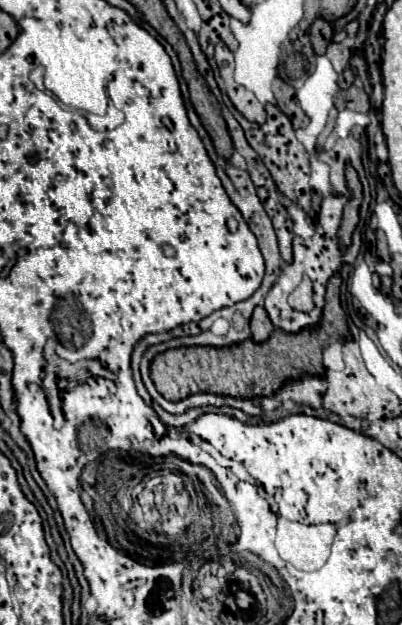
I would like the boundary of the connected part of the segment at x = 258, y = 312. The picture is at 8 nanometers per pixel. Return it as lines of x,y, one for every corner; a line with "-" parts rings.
258,306
250,318
250,330
252,330
252,340
254,342
264,342
270,338
274,326
262,306

